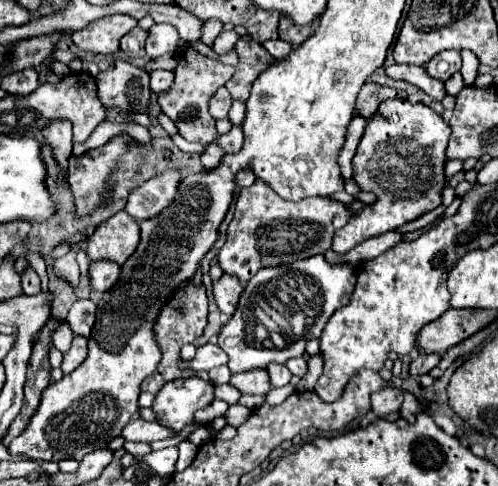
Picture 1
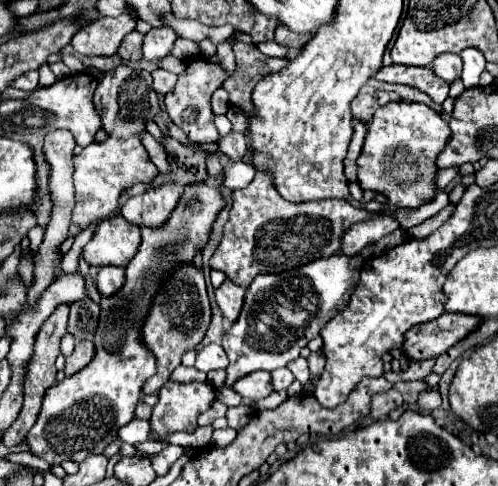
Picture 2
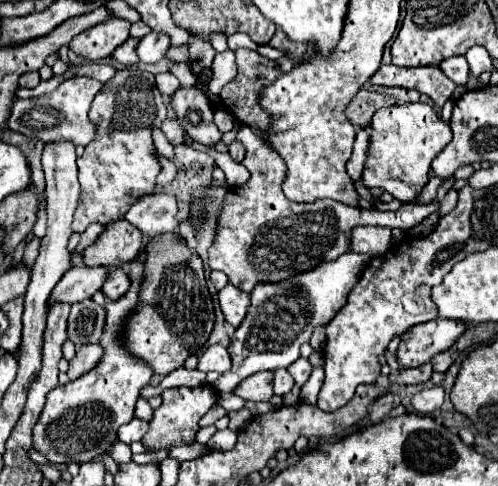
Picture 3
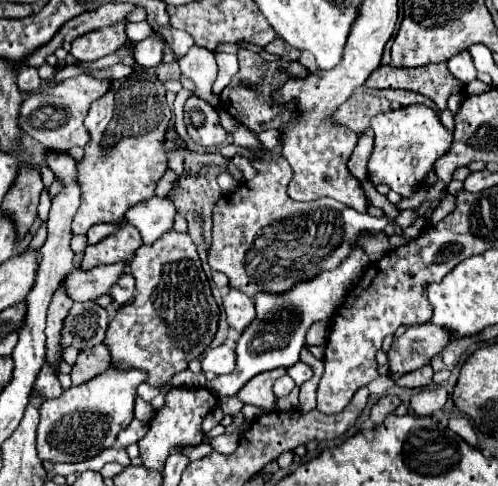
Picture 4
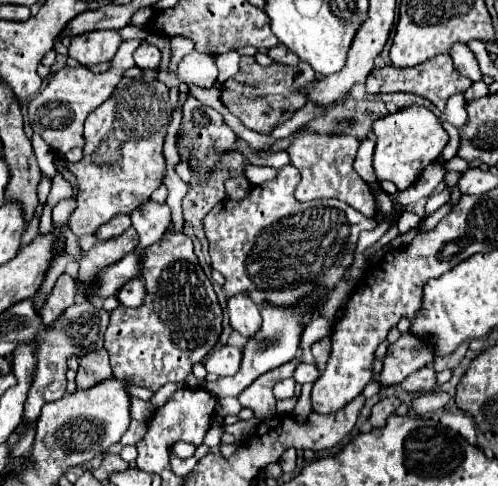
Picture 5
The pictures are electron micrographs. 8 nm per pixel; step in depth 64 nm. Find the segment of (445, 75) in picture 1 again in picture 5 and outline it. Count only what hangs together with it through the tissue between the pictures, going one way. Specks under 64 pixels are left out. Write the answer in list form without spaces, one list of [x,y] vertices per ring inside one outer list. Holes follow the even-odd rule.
[[[456,44],[456,48],[452,48],[452,54],[450,54],[450,56],[454,58],[454,68],[456,68],[462,76],[470,78],[472,82],[482,80],[482,72],[480,72],[480,68],[478,68],[478,62],[476,62],[472,50],[470,50],[466,44]]]

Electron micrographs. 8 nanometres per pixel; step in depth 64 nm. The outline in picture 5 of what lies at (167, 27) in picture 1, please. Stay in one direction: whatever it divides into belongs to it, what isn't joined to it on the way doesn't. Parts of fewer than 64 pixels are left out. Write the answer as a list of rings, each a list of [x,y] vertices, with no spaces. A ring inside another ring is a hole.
[[[142,42],[134,52],[134,62],[142,70],[156,70],[160,64],[160,50],[148,42]]]

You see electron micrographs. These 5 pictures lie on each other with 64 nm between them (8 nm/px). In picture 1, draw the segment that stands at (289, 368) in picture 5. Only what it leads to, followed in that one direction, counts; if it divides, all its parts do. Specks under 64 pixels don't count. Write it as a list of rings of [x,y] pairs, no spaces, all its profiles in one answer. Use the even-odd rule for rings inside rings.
[[[252,368],[246,372],[232,374],[230,384],[238,388],[242,394],[266,394],[270,390],[268,372],[264,368]]]

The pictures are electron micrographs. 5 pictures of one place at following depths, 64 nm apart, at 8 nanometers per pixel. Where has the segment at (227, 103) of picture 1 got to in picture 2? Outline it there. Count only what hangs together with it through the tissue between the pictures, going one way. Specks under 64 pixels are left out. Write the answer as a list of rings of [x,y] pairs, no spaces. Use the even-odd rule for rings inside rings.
[[[218,88],[214,94],[212,94],[212,112],[214,114],[226,114],[230,110],[230,104],[228,104],[228,92],[224,88]]]

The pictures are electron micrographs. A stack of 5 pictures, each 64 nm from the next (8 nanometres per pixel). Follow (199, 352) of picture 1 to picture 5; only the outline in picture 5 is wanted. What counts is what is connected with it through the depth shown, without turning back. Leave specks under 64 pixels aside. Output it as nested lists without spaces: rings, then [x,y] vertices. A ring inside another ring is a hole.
[[[222,346],[222,348],[214,350],[210,356],[206,356],[204,366],[212,374],[232,376],[232,374],[236,374],[236,368],[240,368],[240,348]]]

